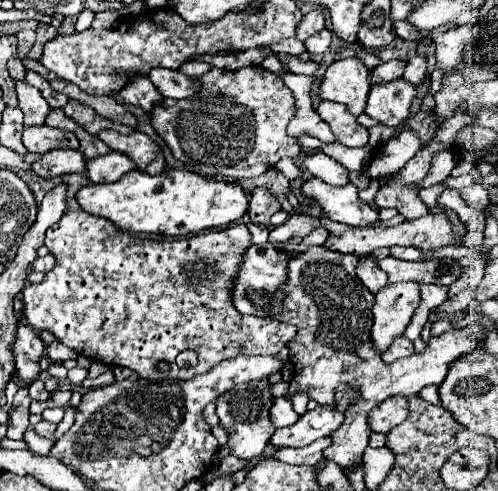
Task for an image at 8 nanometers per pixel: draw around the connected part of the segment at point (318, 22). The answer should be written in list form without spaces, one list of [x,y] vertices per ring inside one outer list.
[[[318,7],[318,9],[314,9],[314,11],[308,11],[308,13],[304,15],[302,23],[300,23],[298,29],[296,29],[296,37],[298,37],[300,41],[304,41],[304,39],[308,39],[310,35],[318,33],[320,29],[324,29],[324,13],[322,13],[322,7]]]

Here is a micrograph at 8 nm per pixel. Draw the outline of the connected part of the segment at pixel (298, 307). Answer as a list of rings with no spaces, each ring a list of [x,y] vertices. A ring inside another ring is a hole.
[[[324,245],[308,247],[308,251],[304,251],[304,255],[298,255],[296,259],[292,259],[288,263],[288,283],[284,287],[284,291],[286,291],[284,311],[280,315],[276,315],[276,319],[284,321],[284,323],[292,323],[292,325],[298,327],[296,339],[292,339],[288,343],[288,347],[290,347],[290,363],[296,367],[296,373],[294,373],[294,377],[289,383],[288,399],[298,392],[306,392],[310,399],[316,399],[320,405],[330,405],[330,403],[334,403],[334,389],[338,387],[338,383],[350,383],[352,387],[360,389],[362,403],[356,401],[356,405],[352,405],[348,409],[346,423],[330,435],[334,445],[323,451],[323,457],[338,463],[344,471],[352,463],[362,461],[362,453],[368,447],[368,437],[370,437],[368,415],[370,415],[370,411],[374,407],[378,407],[384,399],[388,399],[392,395],[410,397],[410,395],[418,393],[426,385],[440,385],[444,381],[446,373],[448,373],[448,365],[456,357],[472,351],[476,347],[478,339],[482,337],[482,325],[476,321],[476,323],[472,323],[472,325],[468,325],[464,329],[450,329],[450,331],[446,331],[440,337],[432,337],[422,353],[414,353],[414,355],[410,355],[406,359],[400,359],[398,363],[386,365],[380,359],[380,355],[372,349],[372,343],[370,343],[374,295],[356,277],[356,265],[358,265],[358,257],[356,255],[340,255],[340,251],[326,249]],[[324,339],[348,339],[348,349],[334,349],[334,347],[326,345]]]

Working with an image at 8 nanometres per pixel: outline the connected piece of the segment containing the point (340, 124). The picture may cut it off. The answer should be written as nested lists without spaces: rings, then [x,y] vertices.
[[[322,101],[316,113],[330,125],[334,139],[346,147],[368,145],[368,129],[356,121],[356,115],[348,115],[348,107],[340,103]]]

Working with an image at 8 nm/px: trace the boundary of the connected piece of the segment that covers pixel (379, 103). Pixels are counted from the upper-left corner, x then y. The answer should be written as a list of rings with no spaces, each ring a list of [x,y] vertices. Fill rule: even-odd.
[[[402,77],[388,83],[376,83],[370,89],[366,113],[388,127],[396,127],[410,115],[410,105],[414,97],[416,87]]]

